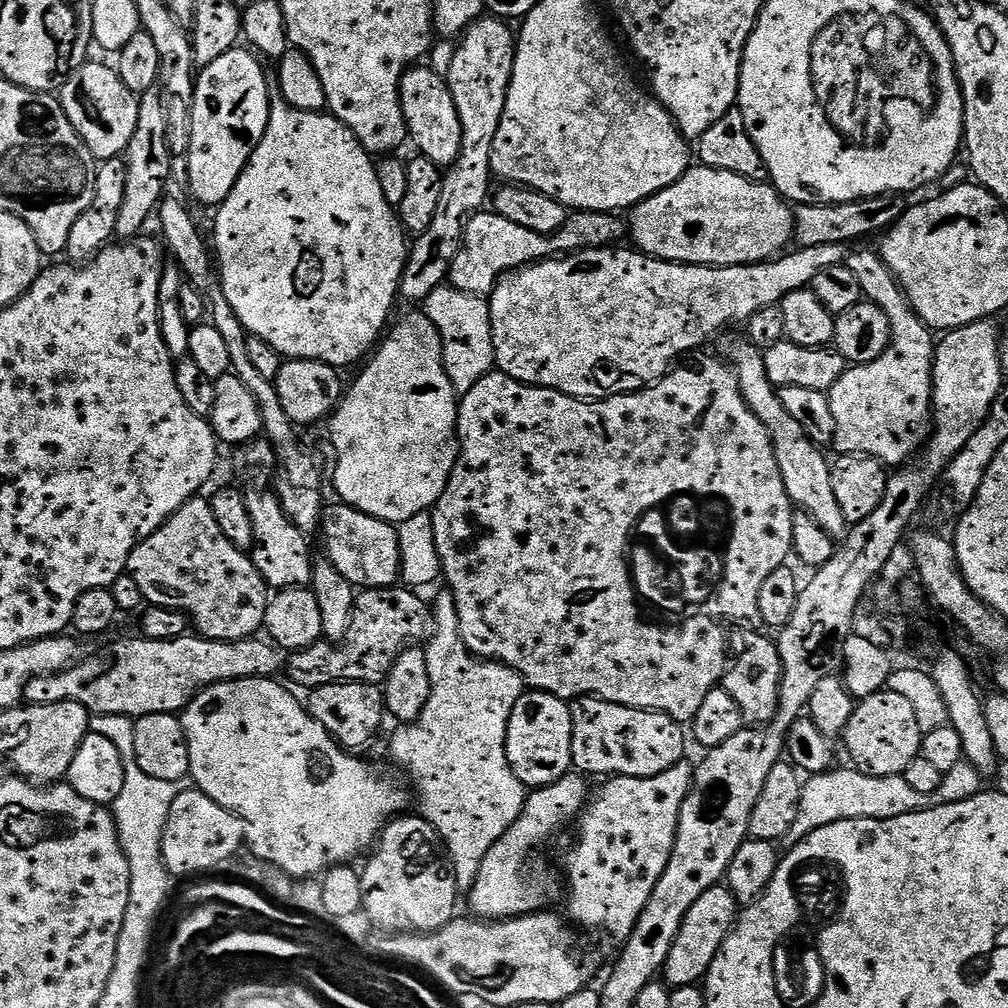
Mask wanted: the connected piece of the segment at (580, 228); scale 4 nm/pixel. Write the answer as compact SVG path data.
M481 210L468 217L460 249L448 271L447 283L470 296L487 297L496 289L502 276L526 264L537 264L539 260L551 260L561 254L580 252L583 248L612 246L623 241L620 239L626 236L626 224L620 218L611 212L576 210L568 215L563 228L545 234L520 226L518 222L510 222L510 218L502 218L495 210Z

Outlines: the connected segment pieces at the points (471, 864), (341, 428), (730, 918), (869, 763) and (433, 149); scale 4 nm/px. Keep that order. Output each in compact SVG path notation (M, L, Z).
M444 590L431 609L433 625L424 648L430 674L430 702L426 702L426 710L422 710L413 724L397 727L392 736L392 756L412 775L418 804L420 800L419 815L430 821L444 840L454 866L457 889L466 894L474 886L478 870L482 870L482 860L490 854L490 846L514 826L524 809L526 789L506 758L506 730L518 698L526 691L526 683L504 663L481 659L468 651L460 637L458 610L451 591Z
M422 310L408 312L396 325L394 324L387 329L386 335L379 341L378 347L371 353L367 363L359 369L359 371L361 370L360 377L349 388L347 385L340 403L336 405L336 410L330 417L330 425L332 424L332 448L336 451L336 492L340 495L337 497L352 508L362 510L379 520L385 520L387 524L399 526L420 512L428 512L435 508L438 498L442 498L442 494L450 482L450 474L454 470L458 455L458 437L456 434L458 393L452 384L452 379L444 369L442 338L438 334L434 322L430 322L428 315Z
M717 886L706 890L694 906L686 914L682 926L678 930L678 938L674 938L674 946L670 946L670 954L664 963L662 973L663 983L669 989L699 985L707 976L722 942L732 933L732 927L736 925L738 905L734 894L726 886Z
M887 690L875 692L870 698L857 703L842 737L842 743L848 747L848 752L852 755L853 762L856 763L853 765L869 776L903 776L910 762L914 762L920 755L920 744L923 740L924 732L920 726L920 719L910 698L902 698L902 694Z
M413 66L409 68L400 80L400 105L402 106L402 114L408 127L411 143L416 143L415 151L419 155L425 156L430 162L447 166L456 161L458 154L462 150L462 122L458 118L458 110L454 106L454 98L448 89L447 79L441 73L439 76L434 69L424 67Z

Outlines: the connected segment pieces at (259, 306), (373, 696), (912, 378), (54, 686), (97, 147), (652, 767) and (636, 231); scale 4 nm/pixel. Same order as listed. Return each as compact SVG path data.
M276 98L270 104L268 125L266 134L262 134L262 142L258 142L254 154L250 154L250 162L246 162L238 182L234 182L234 190L230 190L230 194L215 209L216 225L212 228L212 236L210 232L210 240L214 245L214 260L218 265L218 285L225 292L248 336L257 336L262 338L262 342L270 342L270 346L274 346L280 356L289 360L320 360L332 368L344 370L347 364L359 365L377 347L389 323L392 303L398 300L410 240L400 222L397 209L386 200L382 192L376 166L377 161L337 116L327 111L303 112Z
M341 680L311 689L306 696L308 713L329 732L345 750L360 750L376 736L386 721L384 693L379 684L363 684L357 680Z
M884 260L880 264L863 264L863 262L857 263L854 271L857 278L860 279L860 286L863 295L867 297L871 303L879 306L886 314L886 318L890 322L890 330L892 331L892 343L889 344L888 349L874 362L866 362L865 364L845 367L842 378L838 378L838 382L834 382L834 386L828 389L826 395L830 402L830 414L834 416L834 430L836 431L834 448L837 448L835 451L840 454L845 452L861 452L867 456L873 456L875 460L882 461L885 466L904 466L911 461L908 459L910 459L916 451L917 455L917 453L927 445L928 437L931 436L934 431L934 425L932 422L932 353L934 351L934 332L933 329L929 328L928 325L924 324L918 317L916 317L916 312L910 306L910 302L906 298L906 294L902 289L900 289L900 284L896 280L896 275L892 273L890 266L886 266L886 262Z
M185 634L174 638L170 642L158 642L157 640L145 640L137 638L137 640L120 640L117 644L112 644L109 648L104 648L101 652L96 652L93 656L88 656L84 661L73 663L72 667L65 668L63 672L53 672L51 676L35 676L31 682L26 686L24 691L24 700L29 704L53 704L54 702L66 702L73 700L82 706L88 708L89 713L97 716L118 716L121 718L135 718L138 716L145 716L146 714L162 714L163 712L170 712L173 714L183 713L187 708L188 703L196 697L197 692L201 688L209 688L211 684L221 684L222 682L230 682L231 680L249 680L255 676L263 676L265 678L272 678L277 675L276 671L281 671L282 656L275 644L269 642L264 638L249 638L246 640L211 640L199 634Z
M92 63L83 64L60 85L58 99L62 110L66 110L66 118L70 118L90 154L97 162L103 162L127 153L130 138L134 138L134 129L138 127L140 101L137 93L129 90L126 82L122 82L115 67L107 68L104 64Z
M594 695L578 697L571 701L570 707L572 768L577 773L599 778L657 776L685 759L685 725L664 712L618 705Z
M703 166L689 167L684 176L678 178L678 182L666 186L666 190L659 192L655 198L636 205L631 216L630 236L636 239L634 244L639 251L656 260L701 264L703 268L763 264L781 255L793 243L796 230L796 217L789 201L771 183L747 180L745 176L733 172Z

